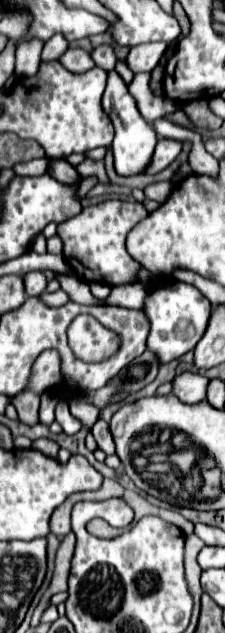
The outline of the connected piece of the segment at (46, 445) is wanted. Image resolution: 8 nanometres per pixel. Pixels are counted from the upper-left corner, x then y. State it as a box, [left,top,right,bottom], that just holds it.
[32,438,58,458]

